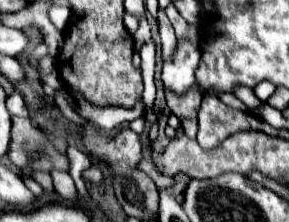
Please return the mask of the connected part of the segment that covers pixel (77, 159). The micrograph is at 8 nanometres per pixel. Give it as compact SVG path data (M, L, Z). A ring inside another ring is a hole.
M72 146L68 148L66 155L69 158L70 163L69 174L75 182L77 191L86 202L90 203L91 197L88 193L81 172L91 167L92 160L88 154Z

